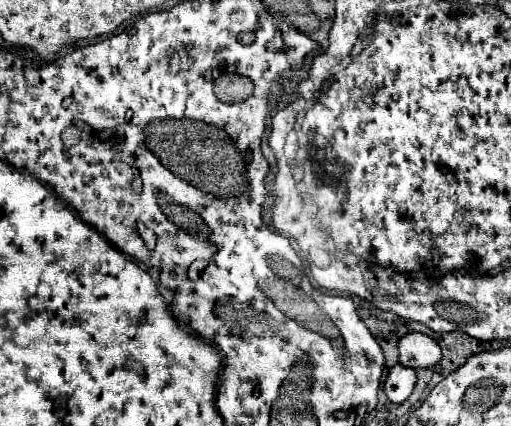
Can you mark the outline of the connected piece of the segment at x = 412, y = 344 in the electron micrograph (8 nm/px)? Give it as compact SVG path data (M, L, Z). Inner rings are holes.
M424 333L404 335L398 341L398 351L400 351L400 365L412 367L412 369L432 367L442 357L438 343Z

